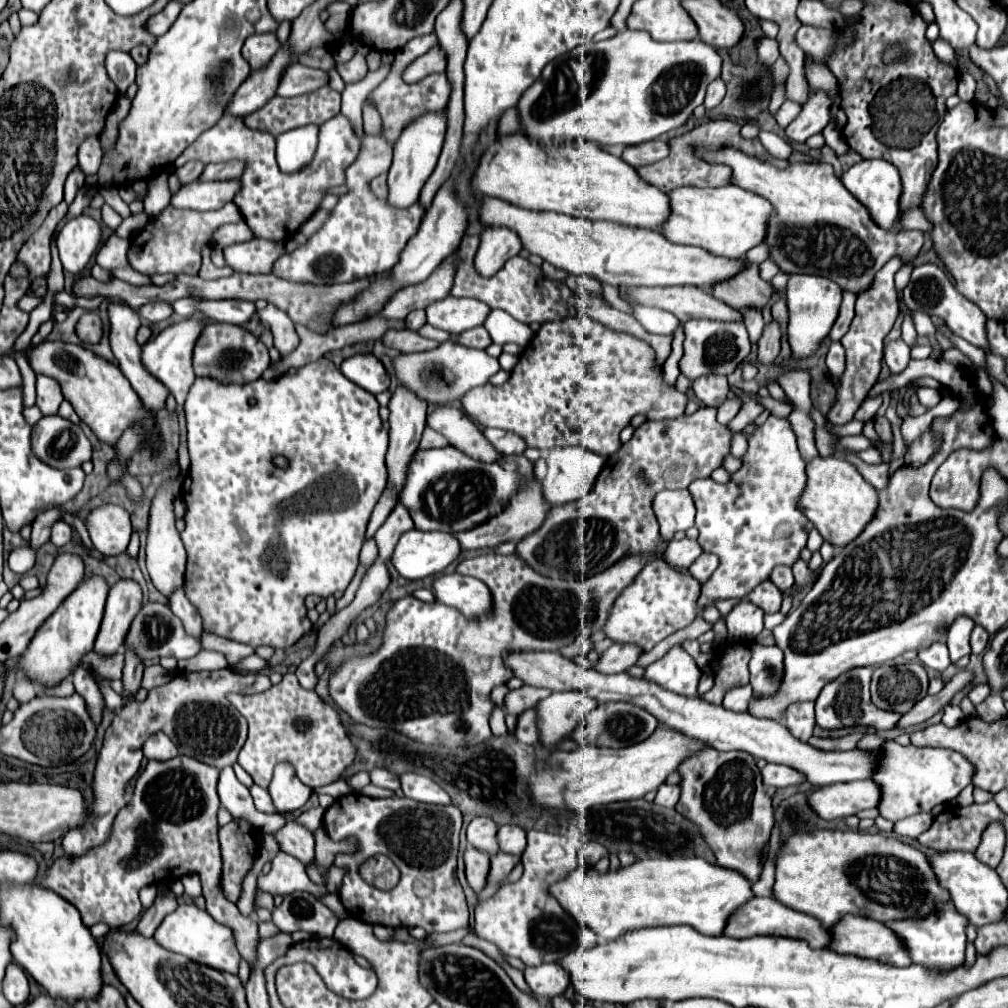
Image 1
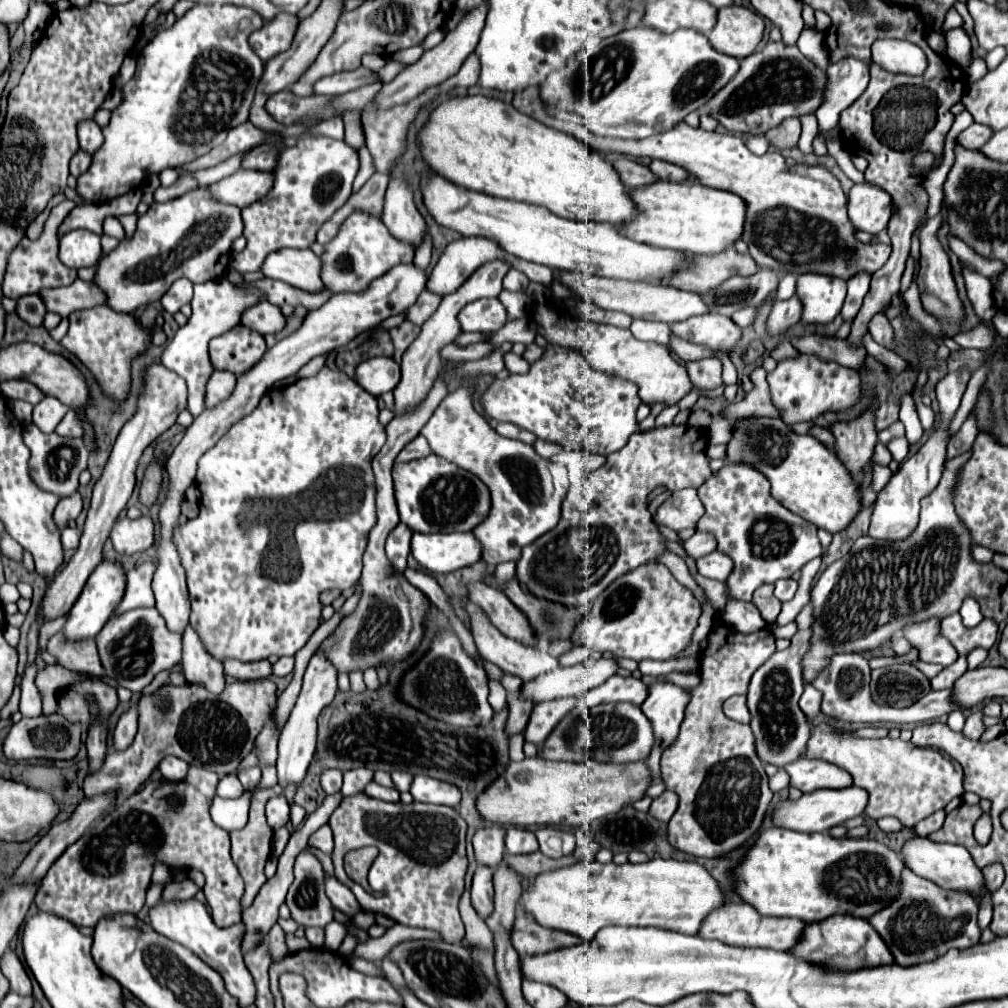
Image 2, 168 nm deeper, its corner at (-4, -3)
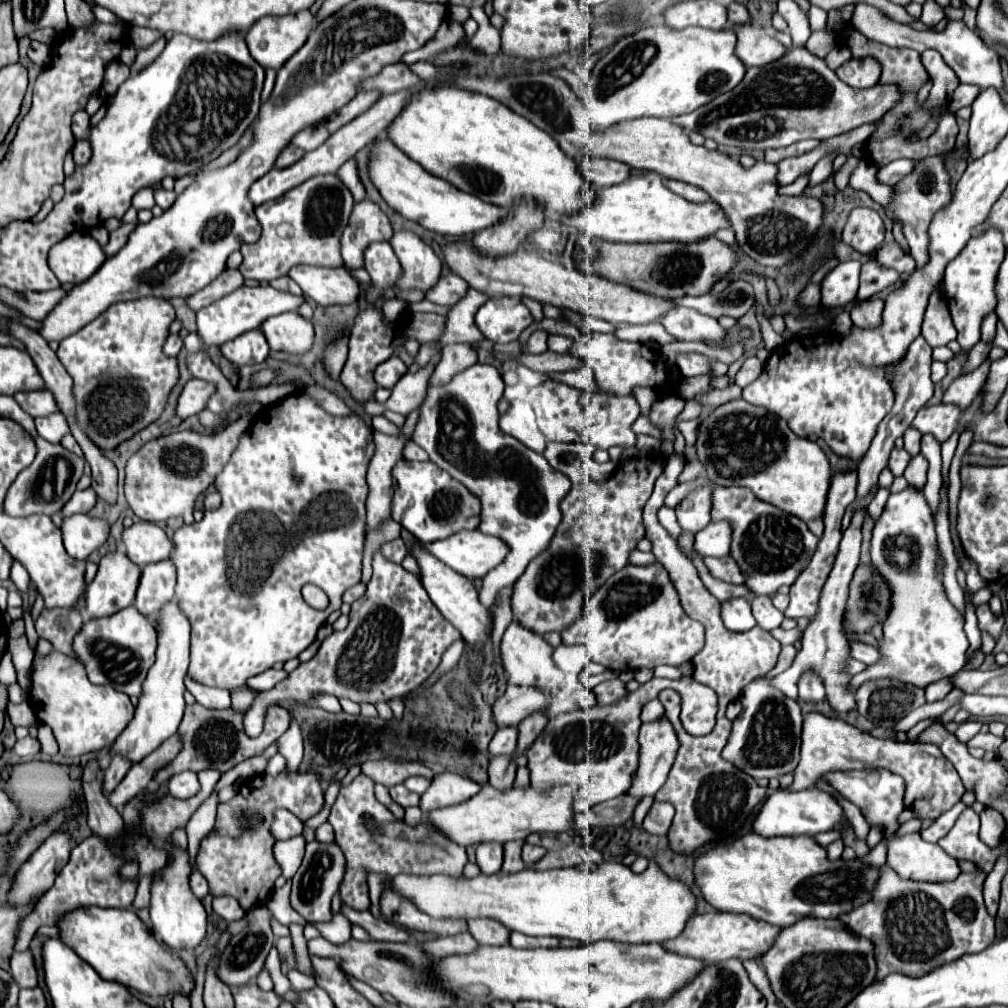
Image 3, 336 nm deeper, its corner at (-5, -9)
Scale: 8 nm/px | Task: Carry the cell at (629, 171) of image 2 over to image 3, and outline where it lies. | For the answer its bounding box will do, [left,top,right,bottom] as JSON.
[580,158,630,188]

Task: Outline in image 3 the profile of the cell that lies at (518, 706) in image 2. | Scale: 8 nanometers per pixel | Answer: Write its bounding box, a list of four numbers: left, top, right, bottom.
[490,726,518,756]

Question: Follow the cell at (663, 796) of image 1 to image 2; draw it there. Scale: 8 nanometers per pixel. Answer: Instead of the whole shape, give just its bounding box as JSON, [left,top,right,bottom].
[649,790,679,822]

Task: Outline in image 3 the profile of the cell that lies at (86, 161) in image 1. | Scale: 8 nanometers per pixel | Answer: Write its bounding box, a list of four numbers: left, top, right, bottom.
[72,110,90,140]

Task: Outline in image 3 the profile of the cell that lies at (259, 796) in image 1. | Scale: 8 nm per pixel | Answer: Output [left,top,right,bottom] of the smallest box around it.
[272,810,304,840]

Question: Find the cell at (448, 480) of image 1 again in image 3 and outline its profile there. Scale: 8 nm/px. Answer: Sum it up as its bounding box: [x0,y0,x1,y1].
[392,460,480,544]

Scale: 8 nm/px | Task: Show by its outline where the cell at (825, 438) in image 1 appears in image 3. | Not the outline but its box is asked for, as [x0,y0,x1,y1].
[736,356,764,388]

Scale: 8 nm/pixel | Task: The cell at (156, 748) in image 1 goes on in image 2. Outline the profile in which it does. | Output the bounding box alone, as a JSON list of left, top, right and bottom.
[159,756,189,782]

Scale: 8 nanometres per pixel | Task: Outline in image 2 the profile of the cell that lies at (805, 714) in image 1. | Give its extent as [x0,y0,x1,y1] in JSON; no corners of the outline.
[799,686,821,720]

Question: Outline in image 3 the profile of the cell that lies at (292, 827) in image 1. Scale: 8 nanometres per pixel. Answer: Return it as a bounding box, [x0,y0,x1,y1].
[340,904,410,942]

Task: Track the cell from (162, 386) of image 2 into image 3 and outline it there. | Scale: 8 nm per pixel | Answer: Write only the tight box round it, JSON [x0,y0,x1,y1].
[176,380,214,420]

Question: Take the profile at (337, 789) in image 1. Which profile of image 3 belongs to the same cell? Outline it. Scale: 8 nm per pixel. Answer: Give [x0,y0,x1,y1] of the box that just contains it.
[362,760,434,788]

